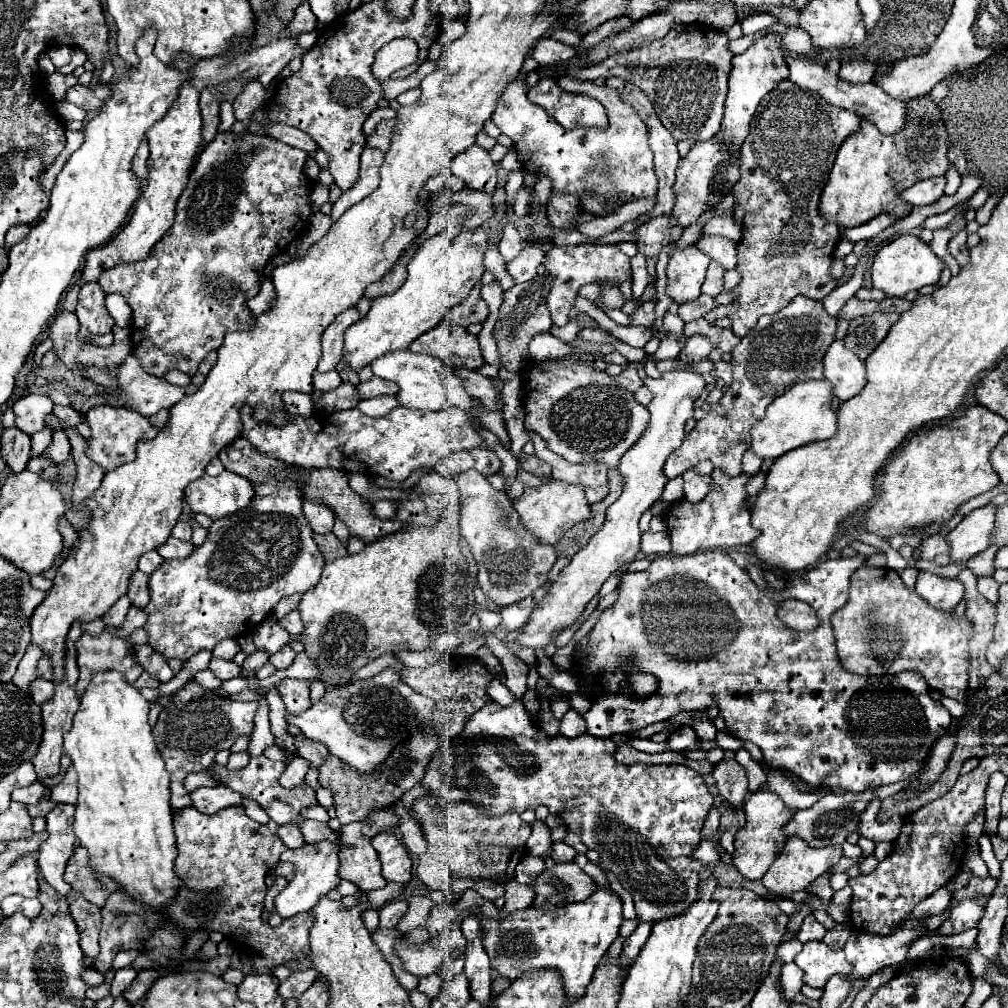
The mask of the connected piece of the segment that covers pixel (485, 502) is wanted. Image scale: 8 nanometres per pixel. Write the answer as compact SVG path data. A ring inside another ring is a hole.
M501 472L489 476L488 480L483 474L459 474L455 476L455 482L461 492L461 536L469 542L471 554L479 566L479 588L497 606L509 606L527 598L529 594L533 594L533 590L537 590L537 586L543 586L547 582L547 572L555 564L553 546L543 546L541 542L537 542L535 536L521 524L513 502L503 492L505 478Z

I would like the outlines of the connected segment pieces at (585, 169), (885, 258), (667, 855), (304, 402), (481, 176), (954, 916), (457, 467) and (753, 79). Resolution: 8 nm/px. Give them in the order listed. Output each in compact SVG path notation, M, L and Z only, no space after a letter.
M570 76L559 77L557 84L565 91L585 92L587 96L597 98L607 110L609 126L579 126L575 130L565 130L551 116L541 114L541 106L527 100L523 82L513 82L499 98L491 120L497 124L501 134L513 140L523 168L531 174L545 174L553 178L553 188L559 192L581 194L585 190L593 190L603 196L625 196L627 200L653 196L657 192L657 178L653 174L649 128L645 128L645 122L641 122L641 118L633 112L633 106L609 86L597 86L595 82L582 82Z
M901 234L891 242L883 244L875 254L871 266L871 280L873 280L873 288L885 292L887 296L905 296L907 292L921 290L923 286L929 284L937 284L941 276L941 268L943 268L941 258L937 258L931 252L931 248L925 242L921 242L921 238L913 234Z
M517 700L513 706L501 706L497 702L491 702L491 704L483 706L479 712L475 712L469 718L463 732L455 740L445 742L437 750L437 754L433 756L433 760L427 766L423 784L429 792L433 792L437 796L443 796L449 802L463 800L463 802L473 802L477 806L483 806L485 814L489 814L489 816L507 814L507 812L523 812L523 810L529 810L529 808L535 810L539 804L545 804L549 808L549 812L555 812L555 814L561 816L563 824L569 830L573 830L581 836L581 840L587 848L599 852L605 868L611 870L617 876L617 880L621 882L621 886L633 896L635 910L637 910L637 916L639 916L641 922L659 922L661 918L671 918L671 916L677 916L677 914L683 914L689 908L689 902L693 902L693 898L697 898L697 882L701 882L701 866L697 866L695 862L689 862L689 850L693 850L693 846L697 844L697 838L701 838L701 826L705 822L707 812L713 806L713 796L707 792L701 776L695 770L691 770L683 764L659 764L659 766L631 764L631 766L625 766L625 764L619 764L619 762L613 760L613 752L615 752L615 742L611 738L597 738L597 736L591 736L591 734L581 734L573 740L561 738L559 734L555 736L555 740L547 738L545 732L541 728L537 728L535 722L531 722L531 718L529 718L529 714L527 714L521 700Z
M301 392L285 394L285 408L293 416L303 416L303 418L313 416L313 400L309 394L301 394Z
M473 144L469 150L457 154L451 162L451 170L465 186L475 190L493 192L497 184L497 166L491 162L487 150Z
M981 898L955 900L955 904L947 912L947 920L937 928L939 936L953 936L969 928L977 928L981 916L985 914L985 906L981 904Z
M453 452L447 458L439 460L433 470L439 472L441 476L447 476L447 472L459 474L459 472L465 472L465 470L469 470L473 466L475 466L475 460L473 460L473 456L469 452Z
M771 28L763 30L761 36L739 56L733 58L733 70L729 76L729 94L725 102L725 116L723 116L723 142L729 144L729 150L733 154L739 154L739 146L745 140L745 134L749 134L749 122L759 106L759 100L781 80L787 78L787 66L783 62L783 44L781 44L781 34L777 34Z

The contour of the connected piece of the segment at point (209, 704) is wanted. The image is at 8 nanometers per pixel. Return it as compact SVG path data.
M187 682L173 698L169 706L163 708L159 720L153 728L161 758L165 760L165 770L171 776L171 806L181 810L193 806L191 794L185 790L183 780L191 772L207 770L219 750L229 750L231 744L241 734L251 734L253 718L257 714L257 702L235 702L227 696L213 694L195 682Z

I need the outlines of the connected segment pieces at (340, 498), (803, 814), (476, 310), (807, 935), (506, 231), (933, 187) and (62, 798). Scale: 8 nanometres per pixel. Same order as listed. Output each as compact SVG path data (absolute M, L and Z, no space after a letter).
M299 468L303 474L305 474L305 486L303 486L303 492L305 496L311 496L311 498L317 498L317 500L323 500L323 504L329 504L333 508L333 512L345 520L345 524L349 526L351 534L353 536L359 536L363 538L365 542L373 542L385 534L391 534L391 532L397 532L401 528L399 522L395 520L379 520L371 514L371 504L367 500L361 500L359 494L355 494L349 484L347 484L347 474L343 474L341 470L335 470L335 468L321 468L321 470L303 470Z
M867 786L863 792L827 792L819 802L815 802L807 810L799 810L791 822L785 826L785 834L801 834L809 846L829 846L829 844L843 844L849 832L859 830L859 814L867 808L867 804L875 798L877 786Z
M477 284L471 290L471 294L469 294L469 298L465 298L465 302L461 302L453 310L449 310L449 314L439 324L469 326L473 322L485 322L489 308L487 308L485 300L479 296L479 292L481 292L481 284Z
M809 914L809 916L803 920L801 930L797 932L797 940L803 942L803 944L809 942L809 940L823 940L823 936L825 936L825 928L815 920L813 914Z
M507 222L507 226L503 228L503 238L501 238L501 242L497 244L499 252L501 252L503 258L505 258L505 263L511 262L525 246L527 246L527 244L525 240L521 240L519 232L515 230L515 226L513 226L511 222Z
M935 176L917 182L913 188L907 188L901 196L905 202L911 202L911 206L925 206L937 202L943 196L943 190L945 190L945 176Z
M69 768L65 778L51 788L49 800L55 804L77 804L77 774L73 774L73 768Z

